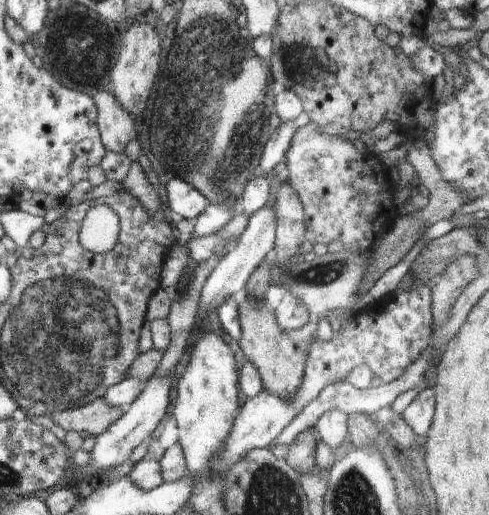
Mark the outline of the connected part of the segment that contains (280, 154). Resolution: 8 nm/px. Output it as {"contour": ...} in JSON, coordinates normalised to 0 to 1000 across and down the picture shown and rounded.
{"contour":[[[620,216],[607,229],[593,237],[579,237],[554,252],[546,278],[540,282],[538,297],[524,324],[517,344],[550,344],[571,315],[583,313],[587,291],[593,287],[597,266],[616,245],[632,239],[630,223]]]}

